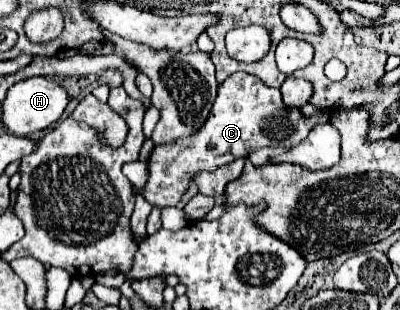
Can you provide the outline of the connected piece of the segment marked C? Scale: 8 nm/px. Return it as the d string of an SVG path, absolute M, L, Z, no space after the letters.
M235 73L219 85L213 109L197 135L153 149L149 157L149 181L139 193L151 205L177 205L195 173L213 171L239 157L249 157L251 151L261 147L291 149L295 143L301 143L317 123L327 119L329 115L325 113L305 117L297 107L287 107L283 103L279 89L267 87L255 75Z

